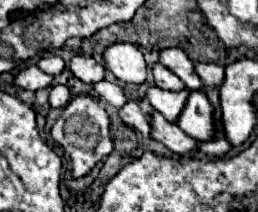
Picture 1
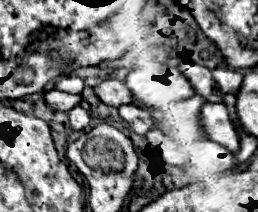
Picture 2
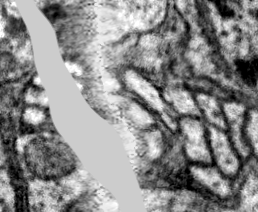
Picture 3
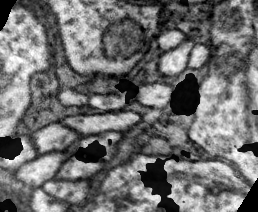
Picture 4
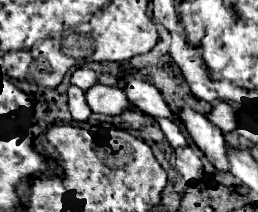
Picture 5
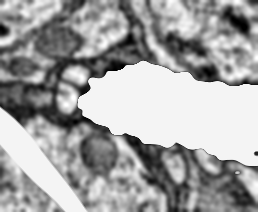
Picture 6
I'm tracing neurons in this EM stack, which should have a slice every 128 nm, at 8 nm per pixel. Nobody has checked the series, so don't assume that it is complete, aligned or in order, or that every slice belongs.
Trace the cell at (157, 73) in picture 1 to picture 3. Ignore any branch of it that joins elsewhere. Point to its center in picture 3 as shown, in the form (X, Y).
(181, 100)

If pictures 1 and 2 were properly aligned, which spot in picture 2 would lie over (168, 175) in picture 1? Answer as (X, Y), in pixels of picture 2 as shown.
(192, 191)

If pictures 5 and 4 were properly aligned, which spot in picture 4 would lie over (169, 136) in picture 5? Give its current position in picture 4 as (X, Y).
(97, 98)

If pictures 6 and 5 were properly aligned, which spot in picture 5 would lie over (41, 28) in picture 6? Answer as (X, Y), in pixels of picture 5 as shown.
(63, 30)

